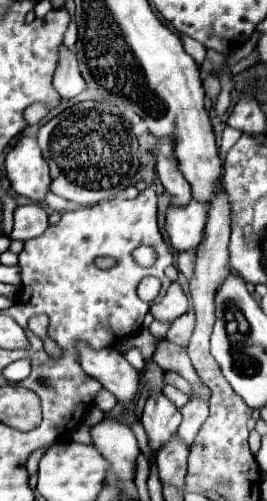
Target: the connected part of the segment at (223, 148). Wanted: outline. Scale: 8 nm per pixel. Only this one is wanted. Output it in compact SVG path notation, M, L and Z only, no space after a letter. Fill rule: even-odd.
M226 127L224 129L224 133L222 133L222 143L220 143L220 153L224 155L234 143L236 143L236 139L240 137L240 133L238 131L234 131L234 129L230 129L230 127Z

